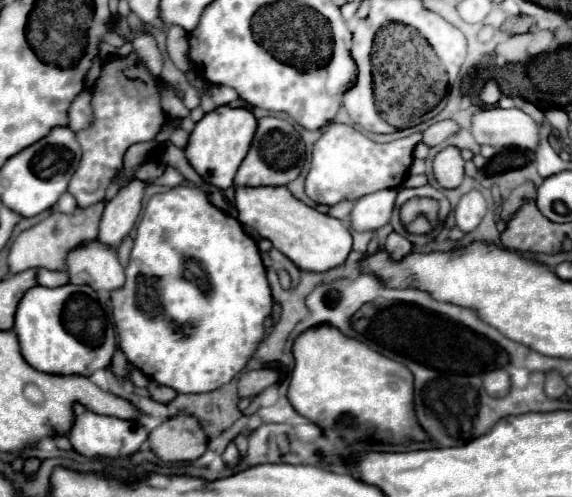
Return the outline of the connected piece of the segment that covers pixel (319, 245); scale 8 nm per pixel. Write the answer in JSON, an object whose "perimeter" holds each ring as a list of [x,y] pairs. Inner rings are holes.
{"perimeter":[[[240,187],[236,189],[234,205],[240,211],[240,223],[252,227],[260,237],[266,237],[292,259],[300,269],[312,273],[324,273],[342,265],[352,251],[350,229],[330,215],[322,215],[316,209],[298,201],[286,187]]]}

